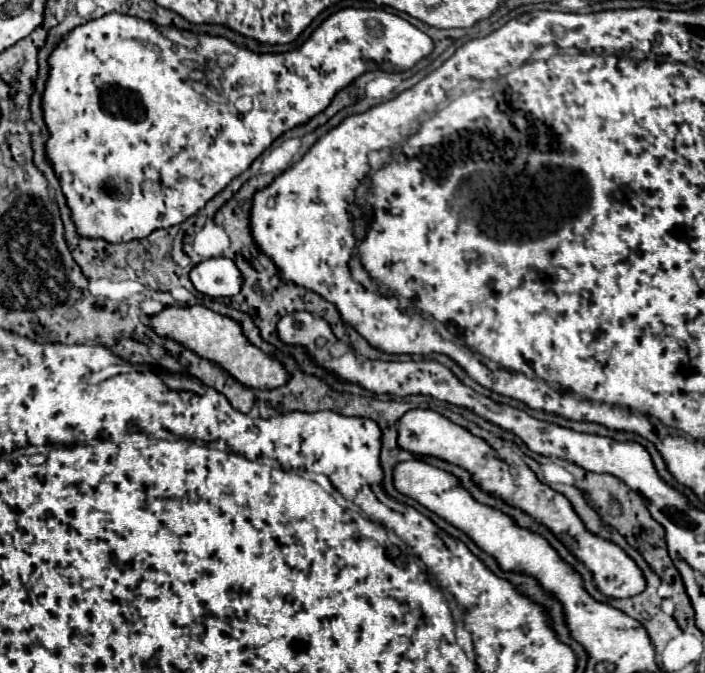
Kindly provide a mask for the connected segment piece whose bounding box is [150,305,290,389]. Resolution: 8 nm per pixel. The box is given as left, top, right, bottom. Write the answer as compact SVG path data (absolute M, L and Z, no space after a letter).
M204 305L166 307L162 313L152 317L150 325L160 337L170 337L170 339L182 343L184 347L192 349L200 357L218 363L220 367L224 367L234 379L238 379L246 387L276 389L276 387L282 387L290 381L290 373L286 371L286 367L278 359L274 359L272 355L268 355L262 349L258 349L256 345L252 345L246 339L242 325L238 321L234 321L226 315L214 313L212 309L208 309Z

